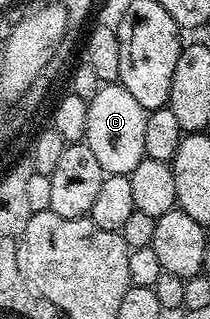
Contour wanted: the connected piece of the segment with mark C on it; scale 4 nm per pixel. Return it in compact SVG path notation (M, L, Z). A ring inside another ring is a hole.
M118 82L96 87L95 97L87 101L87 134L85 142L93 150L97 162L109 176L130 176L137 162L145 159L145 122L148 109L136 102L133 94Z

